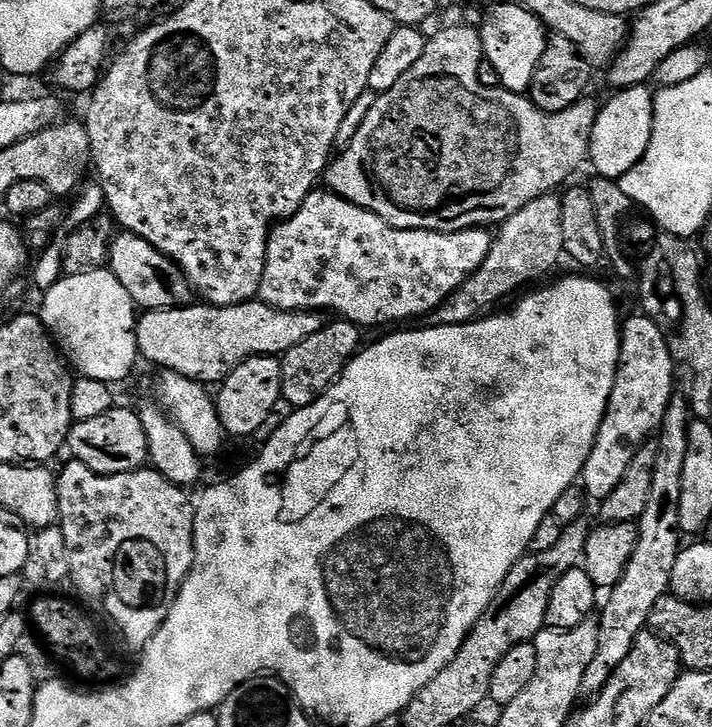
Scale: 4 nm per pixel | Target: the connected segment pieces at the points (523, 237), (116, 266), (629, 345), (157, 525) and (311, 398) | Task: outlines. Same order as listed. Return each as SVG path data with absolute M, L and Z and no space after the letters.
M549 194L546 196L543 196L542 198L538 198L534 202L530 202L525 208L522 210L518 210L518 214L514 214L511 218L505 222L505 224L499 225L498 233L495 235L494 243L492 245L492 253L488 256L486 262L483 264L483 266L480 267L476 273L472 277L468 279L467 282L464 283L463 287L460 288L460 291L454 293L454 295L451 296L449 300L441 306L441 308L437 308L435 312L432 313L430 320L433 325L437 324L445 324L446 326L458 326L459 324L470 324L474 320L481 319L485 314L491 313L493 311L492 308L495 306L495 304L500 304L503 302L504 299L507 298L507 296L512 296L515 294L516 291L519 290L519 288L527 289L529 286L527 284L532 284L535 282L535 280L540 280L543 278L544 275L547 274L547 272L552 272L556 268L556 263L559 262L560 256L561 260L562 257L565 255L564 251L564 239L562 238L562 202L560 201L560 196L556 194Z
M121 231L113 239L107 267L130 294L137 309L182 308L193 303L194 289L184 271L173 264L166 254L133 232Z
M643 314L623 321L616 386L582 477L582 487L593 501L605 500L623 482L636 453L660 431L660 423L674 395L672 383L676 380L676 364L663 331L661 325Z
M74 459L67 461L68 465L64 469L59 469L56 477L56 489L58 490L58 502L60 503L60 518L58 527L66 538L66 546L71 549L69 554L69 570L71 572L71 583L76 583L76 588L88 600L93 600L118 627L124 631L124 640L135 650L142 650L158 634L162 622L170 614L174 606L176 596L180 592L180 587L184 585L184 579L188 577L188 572L194 562L194 518L196 509L193 501L188 501L189 493L181 488L179 484L171 484L161 472L145 466L139 468L137 472L127 472L126 474L114 474L113 476L99 476L94 470L90 470L82 462Z
M336 318L325 323L318 334L310 334L294 350L285 352L282 357L282 390L283 399L292 403L293 409L310 406L329 388L335 384L337 378L344 372L344 368L357 352L361 351L360 344L361 325L352 324L343 318Z

